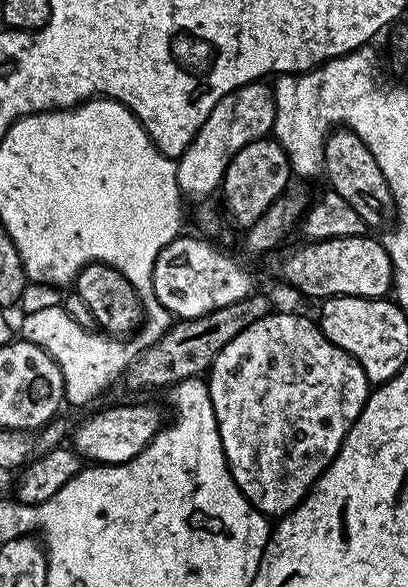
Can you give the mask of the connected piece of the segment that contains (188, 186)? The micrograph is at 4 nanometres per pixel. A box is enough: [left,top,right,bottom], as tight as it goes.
[175,81,275,200]

